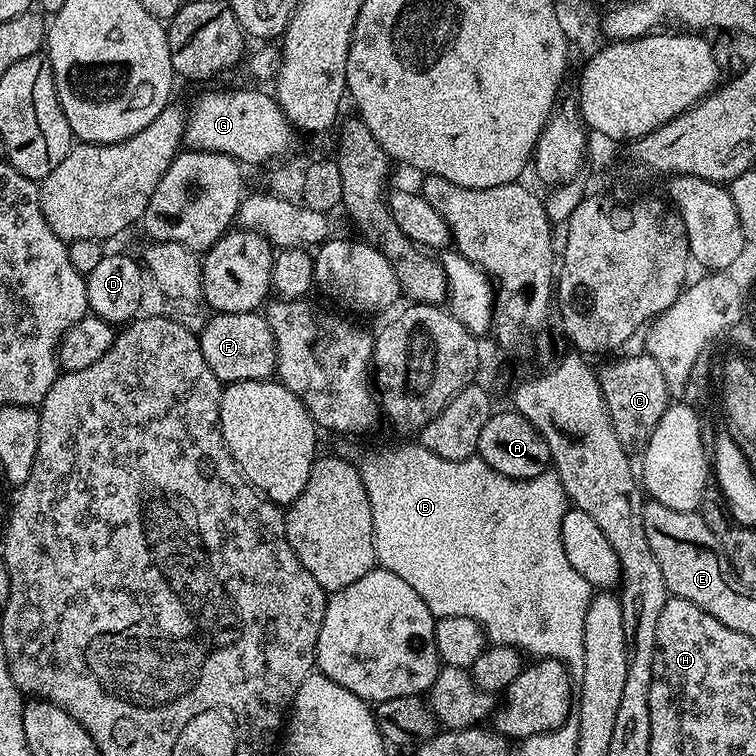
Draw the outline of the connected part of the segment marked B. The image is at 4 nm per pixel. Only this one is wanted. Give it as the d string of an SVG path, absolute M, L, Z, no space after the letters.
M419 442L408 444L405 448L392 448L389 452L372 452L369 456L364 456L361 460L358 460L358 467L360 469L362 482L366 486L366 494L370 498L370 506L372 507L372 517L374 518L374 542L376 543L376 559L379 567L385 568L387 572L398 574L398 578L402 578L407 584L414 586L414 594L418 594L422 598L422 602L426 602L426 606L434 614L474 618L474 622L478 622L482 625L485 637L487 637L492 644L511 644L532 658L555 658L561 660L573 677L578 678L582 674L582 670L584 669L584 627L586 626L586 610L592 601L594 589L592 585L586 582L586 578L582 578L582 574L578 574L578 570L574 570L574 566L570 566L570 561L566 559L566 550L562 550L562 534L560 533L562 530L562 518L568 513L570 501L568 495L564 493L562 482L556 476L555 471L549 470L543 472L542 474L535 476L532 480L511 480L506 474L498 474L498 470L494 470L482 459L447 460L446 458L438 458L438 454L426 450L423 444Z

